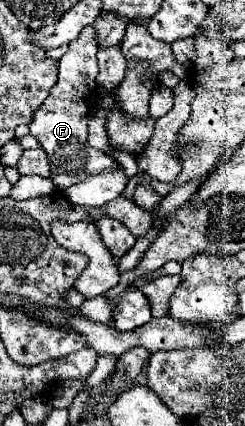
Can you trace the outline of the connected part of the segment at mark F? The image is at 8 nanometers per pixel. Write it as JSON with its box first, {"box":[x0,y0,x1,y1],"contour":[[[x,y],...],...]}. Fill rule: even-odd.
{"box":[31,25,121,189],"contour":[[[93,25],[85,27],[81,35],[69,43],[67,53],[59,59],[59,81],[51,89],[51,95],[45,99],[41,109],[33,115],[31,133],[37,137],[41,147],[49,157],[51,179],[57,189],[67,189],[81,181],[81,171],[85,175],[95,175],[103,169],[121,169],[121,165],[107,153],[93,149],[87,143],[87,117],[91,109],[91,101],[95,97],[95,77],[97,77],[97,31]]]}

